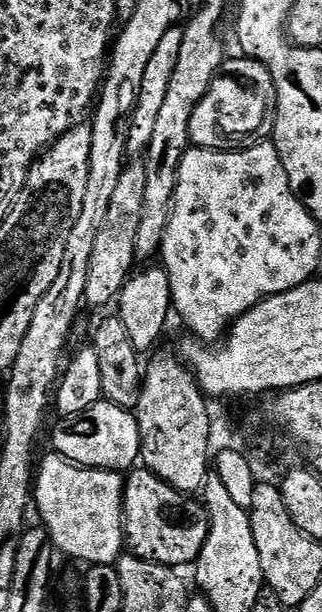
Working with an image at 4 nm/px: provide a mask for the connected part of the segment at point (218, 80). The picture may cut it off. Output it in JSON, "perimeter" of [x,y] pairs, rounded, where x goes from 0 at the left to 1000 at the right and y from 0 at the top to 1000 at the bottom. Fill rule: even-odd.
{"perimeter":[[[764,92],[708,93],[671,121],[637,163],[612,170],[599,183],[599,198],[587,203],[587,222],[596,240],[621,245],[767,245],[776,239],[832,230],[854,217],[860,196],[860,144],[848,124],[814,101]]]}

